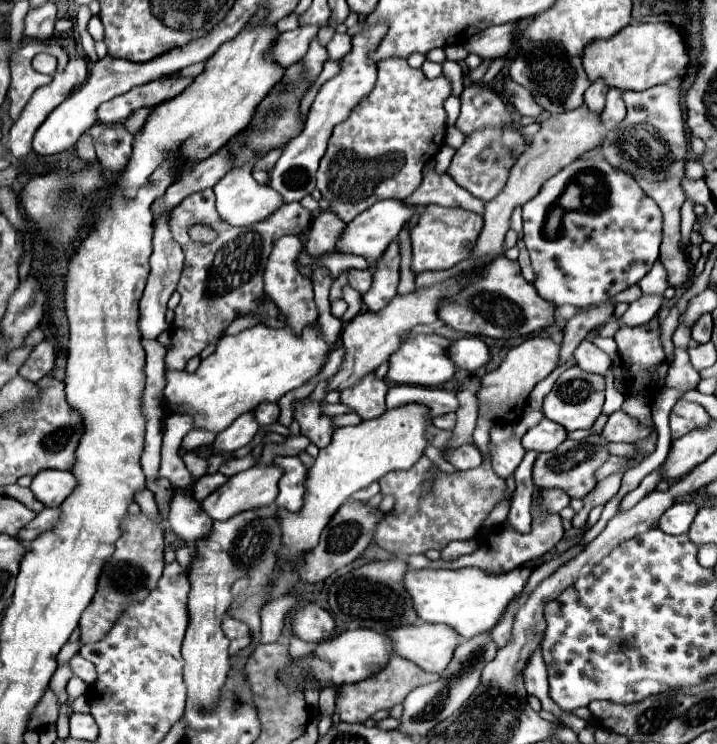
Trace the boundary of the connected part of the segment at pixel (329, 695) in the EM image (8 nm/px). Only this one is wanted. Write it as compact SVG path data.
M323 688L323 690L321 690L321 698L319 698L319 708L321 708L321 710L327 710L329 714L333 714L335 692L337 692L337 688Z

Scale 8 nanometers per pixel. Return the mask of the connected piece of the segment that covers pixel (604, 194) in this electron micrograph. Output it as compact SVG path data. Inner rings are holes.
M605 158L575 160L555 176L551 176L541 186L539 194L523 206L523 242L535 270L533 284L537 288L537 294L555 306L571 304L575 308L589 308L611 300L625 288L637 284L651 270L651 266L659 258L661 214L655 202L647 194L643 194L635 178L613 168ZM579 174L593 174L595 178L599 178L599 208L593 206L583 210L563 210L557 206L557 200L565 186Z

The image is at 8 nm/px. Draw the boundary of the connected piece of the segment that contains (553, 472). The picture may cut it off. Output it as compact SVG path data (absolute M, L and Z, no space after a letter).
M589 434L583 440L565 440L559 448L547 454L539 454L533 466L533 482L537 482L539 488L561 488L571 498L585 498L595 486L595 472L609 460L607 450L607 438L601 434Z

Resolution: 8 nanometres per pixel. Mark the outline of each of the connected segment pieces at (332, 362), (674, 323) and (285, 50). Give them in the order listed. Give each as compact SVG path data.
M342 346L330 352L327 363L323 367L324 369L320 371L319 382L329 379L333 374L335 374L335 372L337 372L343 361L344 354L345 351Z
M674 305L668 317L661 322L660 326L660 340L666 354L666 363L670 364L672 362L672 353L674 350L674 344L672 342L672 336L678 326L679 320L679 310L676 305Z
M299 26L297 30L283 32L277 40L277 46L271 48L275 62L279 62L283 68L287 68L287 66L303 60L309 44L317 36L317 32L319 32L319 26Z

